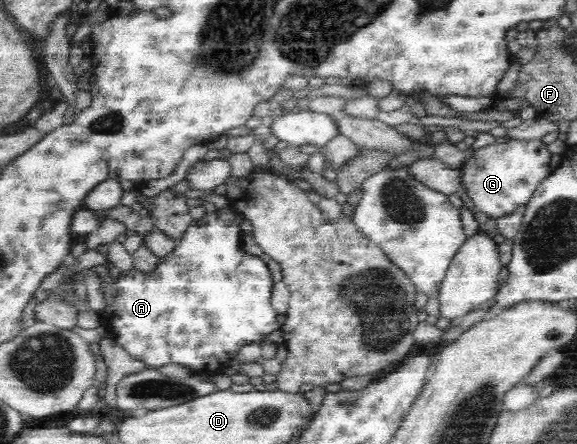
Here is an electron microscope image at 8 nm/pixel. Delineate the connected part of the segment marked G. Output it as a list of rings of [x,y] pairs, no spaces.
[[[509,140],[505,143],[491,144],[476,149],[472,157],[466,160],[461,169],[463,190],[467,193],[479,213],[485,213],[489,218],[499,219],[517,209],[523,208],[528,200],[533,197],[537,186],[550,174],[550,147],[540,141],[517,141]]]

